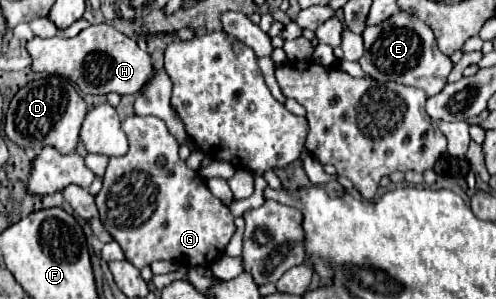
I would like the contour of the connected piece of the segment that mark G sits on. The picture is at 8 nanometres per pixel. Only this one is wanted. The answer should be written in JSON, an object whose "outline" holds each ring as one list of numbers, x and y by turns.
{"outline":[[132,115,122,123,128,137,130,151,124,157,112,157,106,167,102,189,96,195,96,207,100,221,114,241,122,247,124,257,138,269,152,261,174,261,180,265,212,265,226,249,234,235,234,217,228,207,216,199,206,181,178,157,178,141,166,131,162,119]]}

